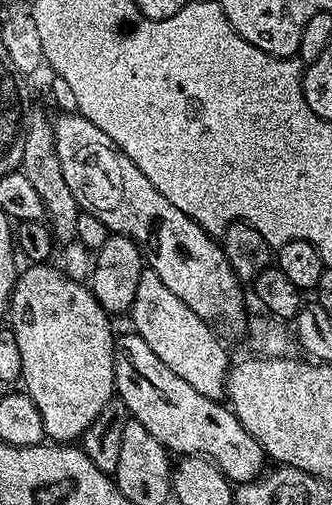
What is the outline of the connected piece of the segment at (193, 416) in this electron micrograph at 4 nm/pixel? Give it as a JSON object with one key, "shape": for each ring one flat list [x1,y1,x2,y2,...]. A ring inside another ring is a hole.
{"shape":[[136,332,128,333,118,333,113,339,113,384,116,397,127,414,129,410,128,417,143,424,143,428,147,428,166,450,178,450,181,456,208,458,224,472,230,483,254,482,266,473,265,450,259,440,239,424,228,405,203,396,203,392,195,392,191,384,175,376,175,372,147,348]]}

